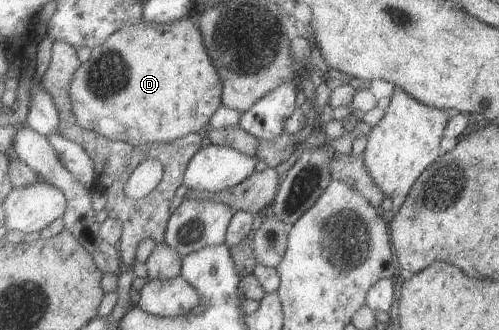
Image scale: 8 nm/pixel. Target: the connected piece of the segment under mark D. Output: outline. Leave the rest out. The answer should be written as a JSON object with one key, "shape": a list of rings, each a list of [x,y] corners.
{"shape":[[[183,18],[170,24],[156,24],[145,20],[138,24],[126,25],[125,28],[113,33],[107,41],[104,41],[99,47],[91,51],[91,57],[86,62],[83,62],[81,67],[75,72],[70,85],[73,111],[80,126],[112,140],[132,143],[134,146],[142,146],[149,142],[152,144],[163,144],[164,142],[181,139],[192,133],[204,133],[210,127],[213,115],[217,113],[217,110],[223,104],[223,92],[224,81],[217,71],[212,57],[208,54],[208,49],[204,42],[204,33],[189,18]]]}

